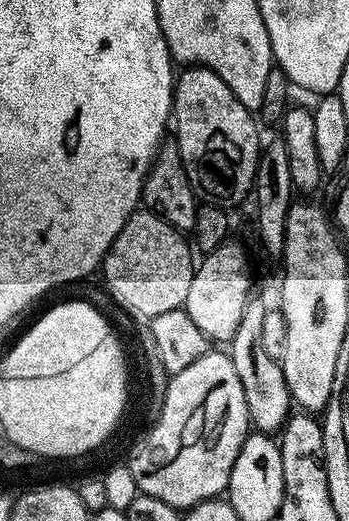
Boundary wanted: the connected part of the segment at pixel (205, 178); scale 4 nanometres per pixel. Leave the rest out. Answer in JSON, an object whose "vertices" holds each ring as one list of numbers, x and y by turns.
{"vertices":[[183,68,174,82,172,117,176,125,178,121,178,150,194,190,207,202,223,207,238,205,245,197,249,198,260,156,259,122,255,114,232,95,228,83,211,69]]}

